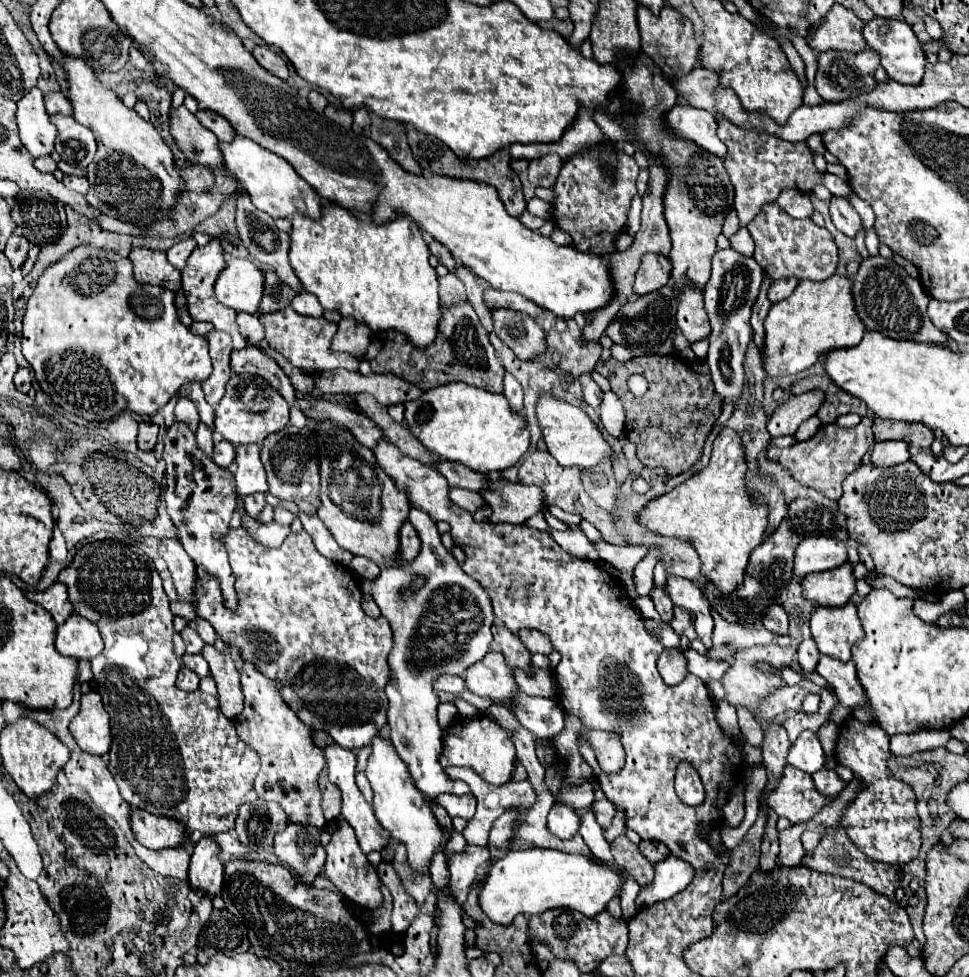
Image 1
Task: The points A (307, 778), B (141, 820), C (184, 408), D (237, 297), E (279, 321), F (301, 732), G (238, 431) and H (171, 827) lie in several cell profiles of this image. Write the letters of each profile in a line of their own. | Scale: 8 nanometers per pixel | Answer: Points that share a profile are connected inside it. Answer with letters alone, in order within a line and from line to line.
A F
B H
C
D
E
G

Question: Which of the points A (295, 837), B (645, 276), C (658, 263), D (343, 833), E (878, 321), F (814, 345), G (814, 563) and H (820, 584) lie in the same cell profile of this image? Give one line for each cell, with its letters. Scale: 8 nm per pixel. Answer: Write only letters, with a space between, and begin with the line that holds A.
A
B C
D
E
F
G
H

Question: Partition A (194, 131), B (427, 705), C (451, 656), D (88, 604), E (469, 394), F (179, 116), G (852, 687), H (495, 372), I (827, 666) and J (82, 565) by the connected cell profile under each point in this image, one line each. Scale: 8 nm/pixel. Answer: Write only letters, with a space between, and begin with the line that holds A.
A F
B C
D J
E
G I
H

